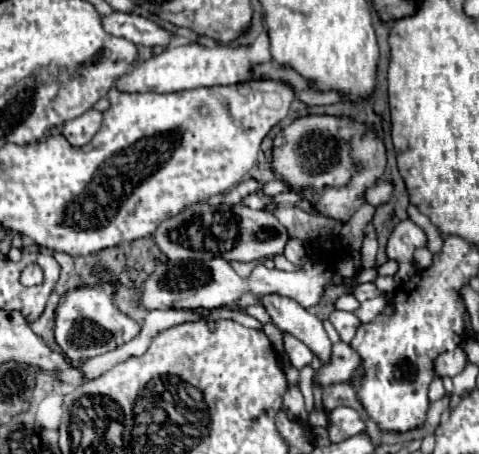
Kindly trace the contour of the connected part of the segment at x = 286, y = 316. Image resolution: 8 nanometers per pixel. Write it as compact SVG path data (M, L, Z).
M277 294L263 296L263 306L279 330L299 338L321 360L321 364L329 364L331 340L317 316L309 314L293 298Z

